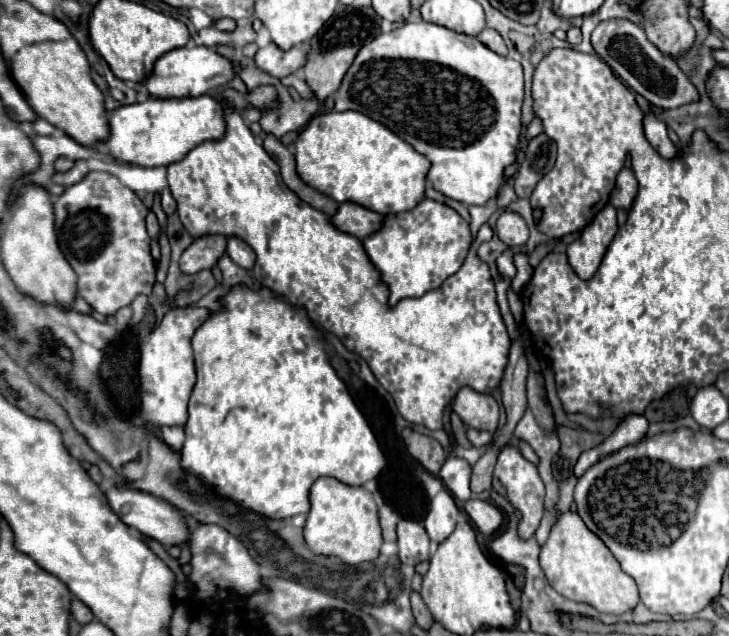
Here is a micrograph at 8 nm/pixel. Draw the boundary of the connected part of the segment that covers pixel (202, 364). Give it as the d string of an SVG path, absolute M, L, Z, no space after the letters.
M234 285L220 299L220 305L222 305L220 311L212 313L196 329L196 333L192 337L198 381L194 385L190 405L188 405L190 417L184 425L186 441L184 441L184 447L182 447L182 461L180 461L182 467L186 471L192 471L194 475L200 475L206 483L212 483L218 491L224 491L224 495L228 495L230 499L244 503L244 507L248 507L250 511L256 511L256 513L270 517L270 519L286 519L286 517L294 517L298 513L308 513L308 509L310 509L310 499L308 499L310 487L318 477L336 477L336 479L340 479L342 483L348 483L348 485L364 485L368 479L378 477L378 473L386 465L386 459L384 459L384 455L378 447L378 441L376 441L368 421L364 419L364 415L356 407L356 403L350 397L344 381L332 369L330 357L326 353L324 333L318 327L314 327L306 309L290 305L288 301L284 301L282 297L278 297L274 291L270 291L266 287L250 289L250 287L244 287L244 285Z

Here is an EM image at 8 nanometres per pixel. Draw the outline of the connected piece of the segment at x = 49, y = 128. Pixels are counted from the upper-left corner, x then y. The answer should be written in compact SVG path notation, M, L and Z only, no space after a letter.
M36 119L32 125L30 125L30 129L36 133L36 135L52 135L54 133L54 125L50 125L46 119Z

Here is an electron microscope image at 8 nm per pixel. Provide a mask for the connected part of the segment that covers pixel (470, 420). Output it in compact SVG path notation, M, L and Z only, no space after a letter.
M464 387L456 395L452 409L466 427L484 431L496 431L498 427L498 403L492 395L480 395Z

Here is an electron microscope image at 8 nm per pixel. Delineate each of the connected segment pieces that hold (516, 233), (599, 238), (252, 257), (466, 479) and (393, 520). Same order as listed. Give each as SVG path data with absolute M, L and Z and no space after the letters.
M504 211L498 221L496 221L496 235L508 245L508 247L516 247L516 245L524 245L528 241L528 227L526 221L514 213L514 211Z
M606 205L582 231L582 235L568 245L568 261L580 279L590 279L598 271L616 231L616 209Z
M228 237L226 251L234 263L238 263L244 269L252 269L254 261L256 261L256 253L252 251L252 247L246 241L242 241L240 237Z
M452 455L446 459L444 467L438 473L438 477L444 481L448 491L460 503L466 503L470 499L470 475L472 475L470 463L466 459L452 457Z
M388 505L380 507L380 525L382 525L382 531L384 531L384 541L396 541L398 521L400 521L400 517Z

